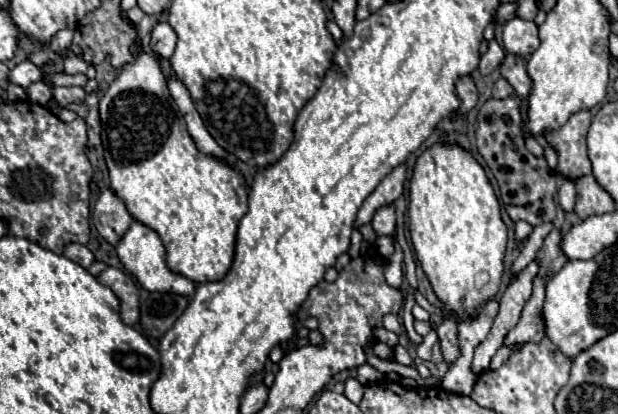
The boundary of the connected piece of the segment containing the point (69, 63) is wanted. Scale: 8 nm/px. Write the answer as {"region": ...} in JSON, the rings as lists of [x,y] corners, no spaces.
{"region":[[[67,58],[65,60],[65,74],[81,74],[81,72],[85,72],[87,70],[87,62],[83,60],[83,58]]]}

